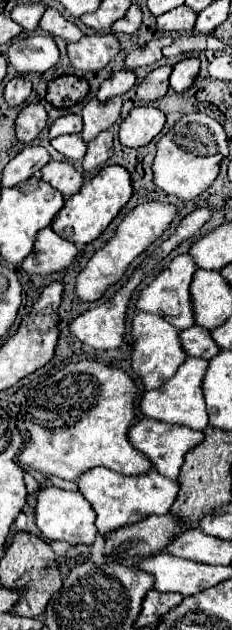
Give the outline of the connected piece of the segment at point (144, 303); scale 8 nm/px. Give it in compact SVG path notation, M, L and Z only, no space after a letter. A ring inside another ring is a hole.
M182 254L182 256L176 256L160 274L158 278L148 284L142 292L140 292L140 298L138 298L138 310L142 312L152 312L152 314L160 314L164 316L166 320L170 320L170 324L174 324L178 330L184 330L184 328L190 328L196 324L194 320L194 308L192 308L192 296L190 296L190 284L192 284L192 278L194 278L194 272L198 270L196 262L190 258L190 254Z

